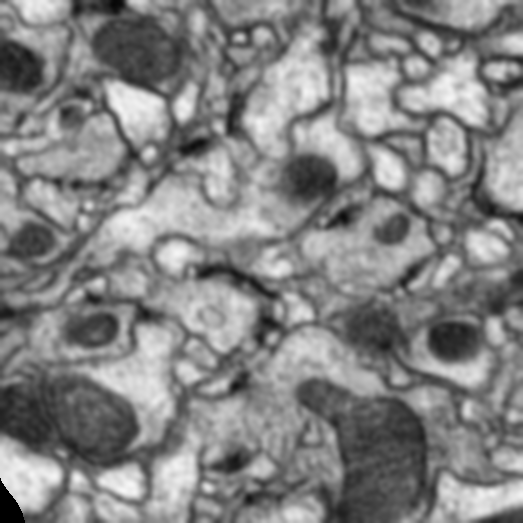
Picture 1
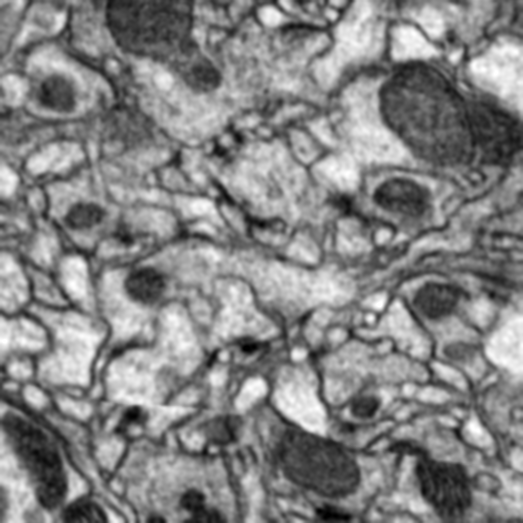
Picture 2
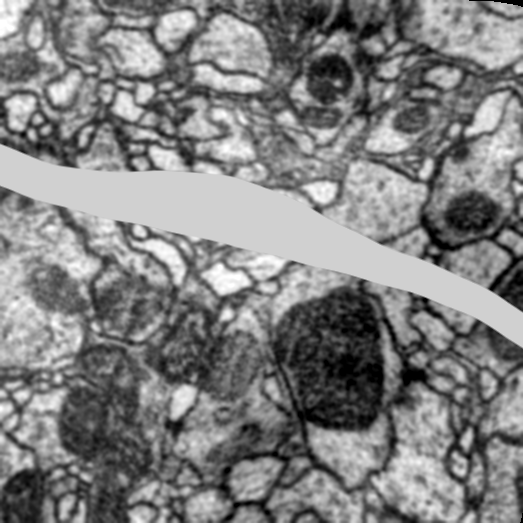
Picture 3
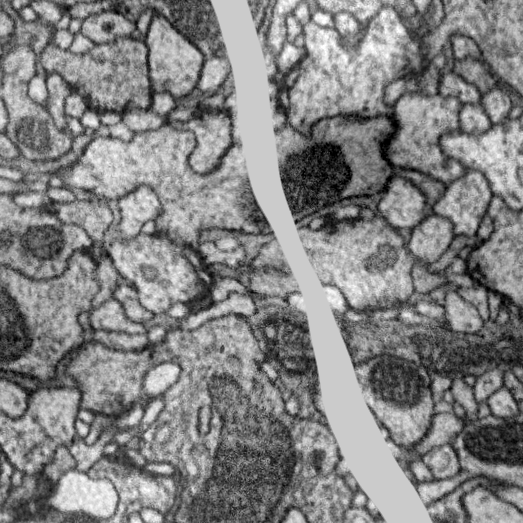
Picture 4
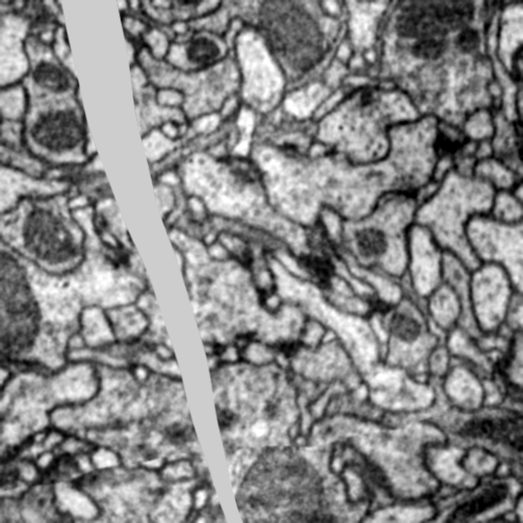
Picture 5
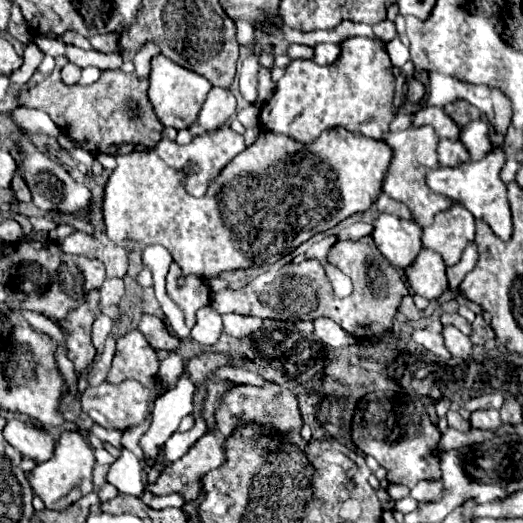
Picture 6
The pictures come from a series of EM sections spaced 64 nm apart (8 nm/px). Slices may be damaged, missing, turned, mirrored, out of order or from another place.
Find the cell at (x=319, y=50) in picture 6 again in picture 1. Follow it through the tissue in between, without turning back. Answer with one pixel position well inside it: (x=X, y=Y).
(x=260, y=35)

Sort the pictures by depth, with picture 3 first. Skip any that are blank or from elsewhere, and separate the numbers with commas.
3, 6, 4, 1, 2, 5

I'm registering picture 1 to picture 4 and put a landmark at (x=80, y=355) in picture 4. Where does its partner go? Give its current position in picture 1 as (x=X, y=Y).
(x=182, y=416)

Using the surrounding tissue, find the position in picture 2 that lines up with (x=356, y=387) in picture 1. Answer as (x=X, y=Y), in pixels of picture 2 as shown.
(x=160, y=72)

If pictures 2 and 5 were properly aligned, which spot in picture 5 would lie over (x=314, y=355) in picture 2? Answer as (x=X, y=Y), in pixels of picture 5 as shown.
(x=231, y=115)

